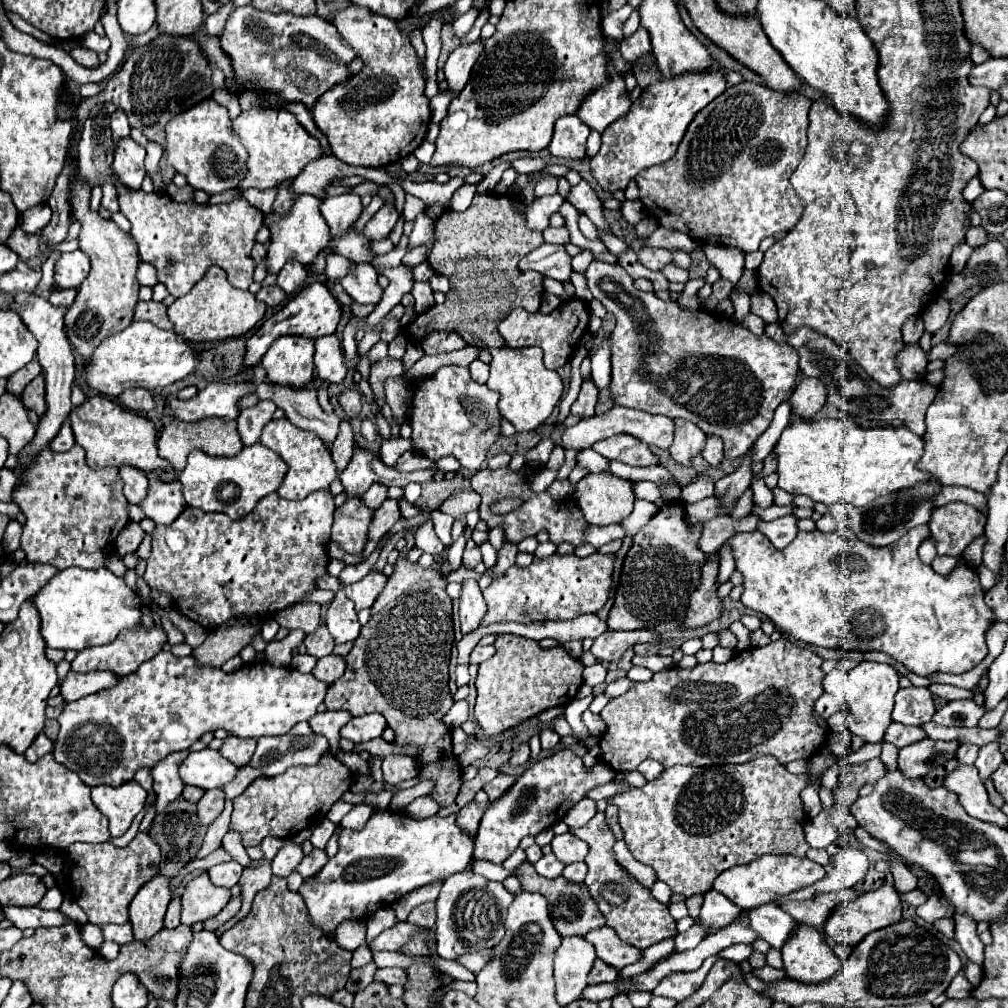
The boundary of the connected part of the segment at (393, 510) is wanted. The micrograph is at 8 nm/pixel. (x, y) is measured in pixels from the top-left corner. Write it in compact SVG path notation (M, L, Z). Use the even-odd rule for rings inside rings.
M385 500L377 510L375 510L375 516L373 516L373 522L369 526L369 532L371 532L371 542L367 544L367 550L363 550L363 556L365 560L371 556L371 552L375 550L379 538L391 530L391 526L401 518L401 512L399 512L399 502L397 500Z

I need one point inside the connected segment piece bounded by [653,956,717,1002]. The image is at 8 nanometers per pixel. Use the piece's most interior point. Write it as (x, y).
(678, 985)

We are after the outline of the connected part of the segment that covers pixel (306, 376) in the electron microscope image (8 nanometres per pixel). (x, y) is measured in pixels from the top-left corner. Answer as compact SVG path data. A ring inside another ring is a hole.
M307 336L275 338L271 348L261 358L261 364L267 370L267 380L293 388L309 384L315 374L313 344L315 340Z

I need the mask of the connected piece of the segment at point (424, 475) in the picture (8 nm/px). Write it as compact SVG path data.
M355 450L349 466L341 474L341 482L345 486L347 496L361 498L373 482L381 482L387 486L401 486L405 488L409 482L431 482L435 470L415 470L415 472L399 472L395 468L385 466L371 454Z

